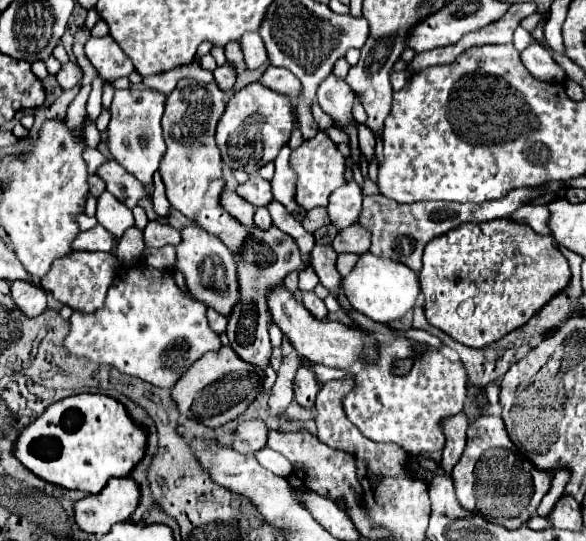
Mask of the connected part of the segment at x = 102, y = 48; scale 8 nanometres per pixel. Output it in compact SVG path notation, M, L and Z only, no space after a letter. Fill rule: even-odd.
M91 37L85 43L85 55L91 65L99 71L105 81L115 81L119 77L127 77L135 71L135 65L123 53L123 49L113 41L113 37Z

